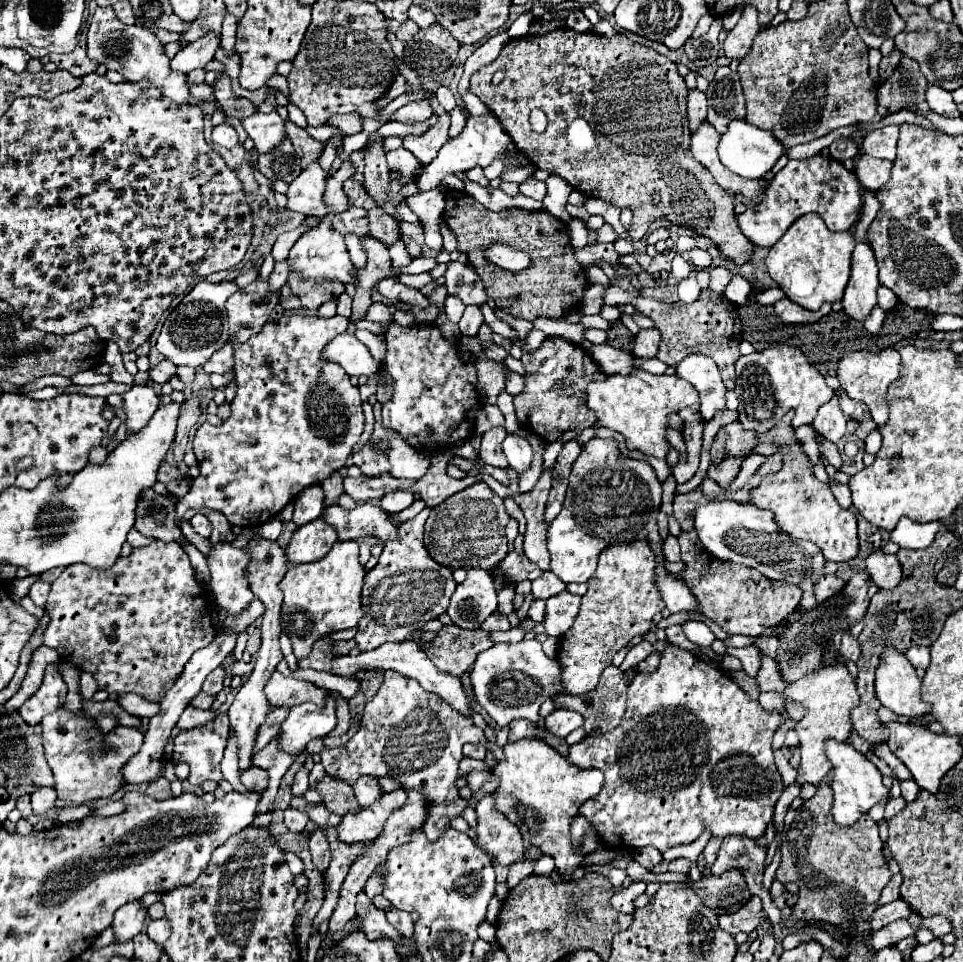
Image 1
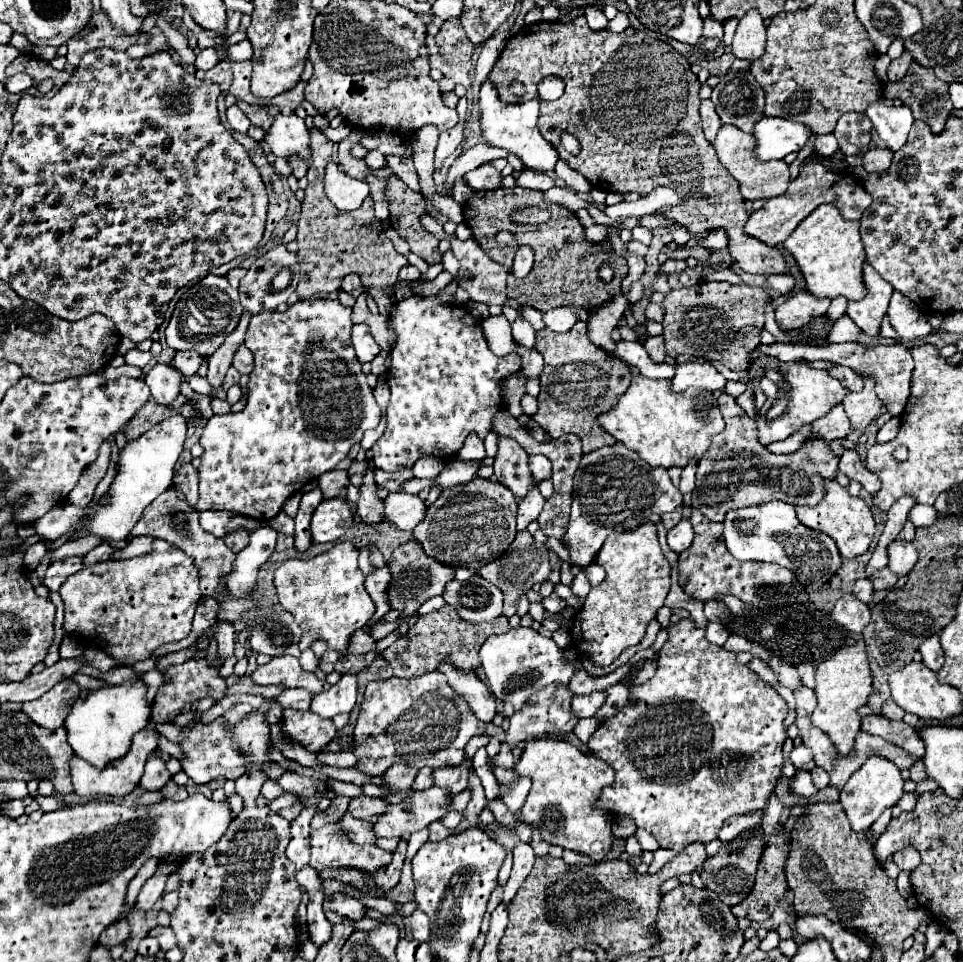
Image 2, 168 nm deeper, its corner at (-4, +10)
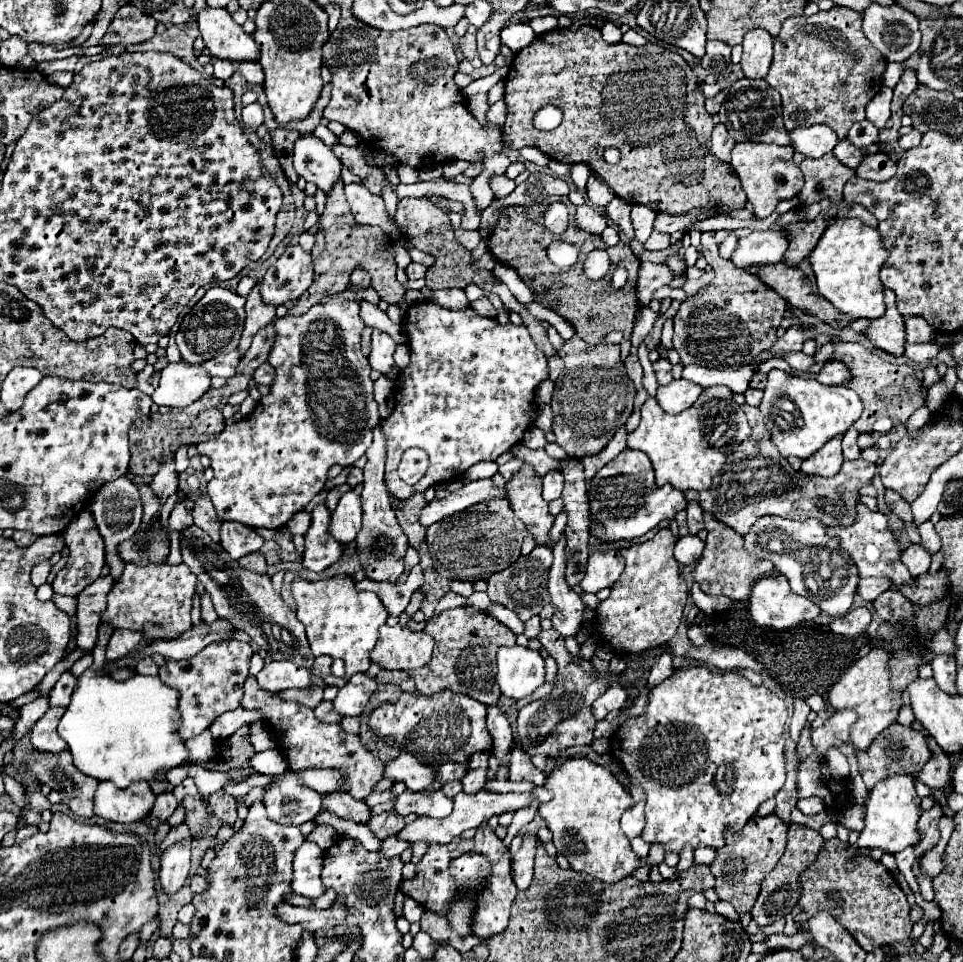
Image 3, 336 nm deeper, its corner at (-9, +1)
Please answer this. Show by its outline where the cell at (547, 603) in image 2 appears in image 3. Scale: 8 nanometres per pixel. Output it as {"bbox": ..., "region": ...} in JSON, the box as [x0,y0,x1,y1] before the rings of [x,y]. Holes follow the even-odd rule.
{"bbox":[549,535,585,637],"region":[[[565,535],[557,541],[553,547],[553,565],[549,569],[549,593],[551,593],[551,605],[555,607],[553,615],[553,629],[559,631],[561,637],[575,637],[581,631],[583,623],[583,611],[585,603],[581,595],[577,595],[565,581]]]}

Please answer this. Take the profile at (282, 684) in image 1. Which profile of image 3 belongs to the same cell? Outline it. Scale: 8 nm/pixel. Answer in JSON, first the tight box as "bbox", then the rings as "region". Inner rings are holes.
{"bbox":[257,661,311,693],"region":[[[271,661],[259,671],[257,683],[269,693],[277,693],[295,687],[305,689],[311,685],[311,679],[305,667],[297,667],[291,661]]]}

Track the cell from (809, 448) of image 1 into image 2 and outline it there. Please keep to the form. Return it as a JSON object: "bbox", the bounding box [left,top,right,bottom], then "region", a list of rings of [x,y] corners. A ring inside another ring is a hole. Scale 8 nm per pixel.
{"bbox":[692,394,838,522],"region":[[[722,394],[718,406],[726,428],[712,436],[708,452],[698,462],[692,508],[700,510],[708,520],[722,522],[724,512],[732,508],[756,506],[770,500],[784,500],[788,504],[820,502],[820,496],[824,494],[822,482],[834,478],[838,472],[838,458],[832,454],[828,444],[822,440],[804,440],[802,448],[792,454],[772,454],[758,442],[756,422],[738,406],[734,397]]]}

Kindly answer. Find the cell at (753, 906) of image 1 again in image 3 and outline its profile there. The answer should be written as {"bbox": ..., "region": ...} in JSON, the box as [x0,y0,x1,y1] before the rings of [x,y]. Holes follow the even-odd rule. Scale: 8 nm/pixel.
{"bbox":[751,823,825,925],"region":[[[795,823],[789,825],[789,837],[787,839],[789,841],[787,841],[785,855],[779,859],[777,867],[771,873],[767,873],[767,877],[765,877],[765,881],[761,885],[759,899],[757,899],[755,907],[751,909],[751,919],[757,925],[769,925],[775,919],[781,919],[781,917],[785,917],[785,915],[791,913],[791,909],[797,905],[797,901],[801,897],[799,875],[803,871],[807,871],[809,865],[813,865],[817,861],[817,853],[825,845],[825,839],[819,835],[819,831],[813,831],[813,829],[805,827],[805,825],[795,825]]]}

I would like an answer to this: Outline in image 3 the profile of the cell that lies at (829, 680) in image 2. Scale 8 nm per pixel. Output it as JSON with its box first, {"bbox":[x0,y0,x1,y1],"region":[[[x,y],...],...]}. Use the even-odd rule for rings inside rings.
{"bbox":[827,647,903,749],"region":[[[873,647],[869,651],[867,657],[859,659],[855,665],[851,665],[847,669],[847,673],[839,679],[839,683],[835,683],[829,691],[827,701],[835,707],[835,709],[855,709],[859,713],[857,723],[851,729],[851,743],[857,749],[867,749],[871,745],[871,741],[889,725],[893,725],[897,721],[897,715],[903,707],[903,699],[901,699],[901,691],[893,691],[891,687],[891,669],[889,669],[889,653],[881,647]]]}

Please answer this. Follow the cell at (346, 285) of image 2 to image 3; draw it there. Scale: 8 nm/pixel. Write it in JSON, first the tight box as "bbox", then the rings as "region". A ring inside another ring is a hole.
{"bbox":[351,267,371,287],"region":[[[357,267],[353,273],[351,273],[351,285],[361,285],[361,287],[369,287],[371,285],[371,277],[365,269]]]}

